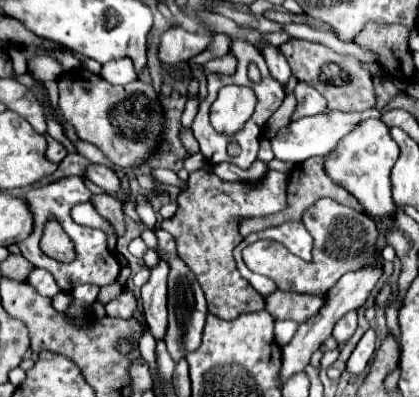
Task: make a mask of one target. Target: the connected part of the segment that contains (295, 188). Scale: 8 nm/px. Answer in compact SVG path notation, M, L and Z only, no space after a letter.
M308 158L306 162L296 164L296 168L288 174L288 206L286 206L284 210L272 214L272 216L266 216L266 218L240 220L240 234L242 234L242 236L248 236L250 232L260 232L260 230L264 230L264 228L268 228L268 226L278 226L278 224L282 224L282 222L286 222L286 220L300 220L302 212L304 212L308 206L312 206L316 200L320 200L320 198L332 198L332 200L336 200L336 202L340 202L340 204L346 204L346 206L350 206L350 208L354 208L354 210L358 210L358 212L362 212L362 214L368 216L368 212L364 212L364 208L360 208L360 202L358 202L352 194L344 192L344 188L340 188L338 184L334 184L334 182L326 176L326 172L324 172L324 168L322 168L322 164L320 164L320 158Z

